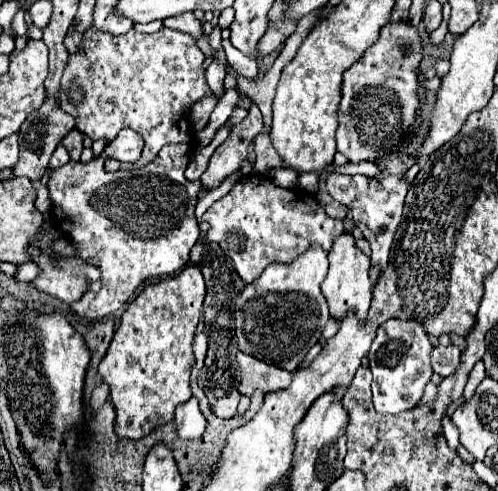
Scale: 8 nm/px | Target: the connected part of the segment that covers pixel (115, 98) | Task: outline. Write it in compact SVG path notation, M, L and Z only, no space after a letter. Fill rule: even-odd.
M90 27L84 35L82 49L70 55L68 65L64 69L64 75L60 81L60 105L66 113L76 117L76 129L93 141L108 138L110 142L125 127L132 127L134 131L138 131L138 135L144 139L142 157L134 163L120 163L120 161L108 159L106 171L114 173L120 169L140 169L156 157L156 151L162 145L191 141L190 121L188 121L190 107L194 101L210 93L210 87L204 77L204 69L202 69L204 59L206 59L204 53L198 49L192 37L180 31L166 29L166 27L162 27L158 33L152 33L152 35L128 31L126 35L120 35L120 37L110 35L110 33L100 33L98 29ZM72 83L76 83L78 89L82 89L82 101L78 101L78 105L74 105L68 99L67 92L70 91Z

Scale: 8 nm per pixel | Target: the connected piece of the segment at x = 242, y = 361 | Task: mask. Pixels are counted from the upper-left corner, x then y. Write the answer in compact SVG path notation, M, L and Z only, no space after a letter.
M238 353L238 389L242 395L254 393L256 389L262 389L264 393L286 389L292 381L292 373L286 369L278 369L274 365L266 365L250 355Z

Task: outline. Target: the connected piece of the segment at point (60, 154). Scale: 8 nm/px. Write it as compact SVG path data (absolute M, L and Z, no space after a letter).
M58 145L58 147L56 147L56 151L54 151L54 155L52 155L52 161L50 161L50 167L58 169L58 167L66 165L68 161L70 161L70 155L68 155L66 147L64 147L64 145Z

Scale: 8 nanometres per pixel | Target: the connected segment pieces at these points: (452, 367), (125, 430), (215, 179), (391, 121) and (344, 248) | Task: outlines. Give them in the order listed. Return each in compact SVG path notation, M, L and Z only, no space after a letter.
M442 345L434 347L434 351L432 351L432 367L434 367L434 371L440 373L442 377L454 375L456 369L460 367L460 361L462 361L460 355L462 355L462 351L458 347L454 347L454 345L450 345L450 347L442 347Z
M188 265L176 277L164 279L156 285L148 285L136 301L128 305L122 315L122 323L114 333L114 339L106 351L106 357L98 365L98 373L102 375L104 383L110 385L110 399L116 411L114 431L118 437L126 439L142 439L152 429L170 423L174 419L174 409L180 403L186 403L192 397L190 388L191 369L195 364L193 353L193 339L196 325L202 311L204 301L204 277L198 265Z
M252 103L248 109L248 117L242 123L234 125L228 139L214 151L214 155L208 163L208 169L200 177L200 181L204 185L202 193L208 193L208 191L220 187L228 175L232 175L234 171L240 169L240 165L244 163L244 159L248 155L248 147L250 147L252 139L262 131L262 127L264 127L262 113L258 109L258 105Z
M408 21L396 23L396 27L384 25L380 37L362 59L346 69L342 79L342 101L338 105L338 151L350 163L378 161L400 147L412 131L412 125L420 109L420 75L422 41L418 27Z
M344 233L340 235L330 253L328 253L328 261L330 261L330 269L328 275L322 283L322 293L328 301L330 307L330 315L336 321L342 321L348 313L356 313L356 317L360 321L364 321L368 317L368 307L372 301L372 283L370 283L370 257L360 253L354 247L354 237Z

